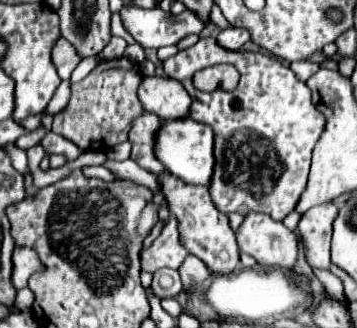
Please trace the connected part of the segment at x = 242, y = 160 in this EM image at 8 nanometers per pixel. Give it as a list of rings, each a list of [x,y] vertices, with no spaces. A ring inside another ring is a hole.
[[[213,37],[199,39],[197,45],[179,51],[175,57],[167,59],[163,63],[165,73],[171,79],[177,79],[187,93],[191,95],[191,119],[199,119],[201,123],[207,123],[215,131],[215,169],[211,175],[211,185],[209,193],[213,197],[213,203],[217,209],[225,215],[229,213],[239,213],[247,215],[251,211],[267,213],[275,221],[283,221],[287,213],[291,213],[307,185],[307,175],[309,175],[309,163],[311,163],[311,149],[315,141],[319,139],[325,119],[323,115],[313,107],[311,103],[311,91],[309,87],[295,77],[295,73],[283,65],[279,59],[271,59],[265,53],[253,53],[253,51],[227,51],[217,45]],[[219,63],[231,63],[237,67],[241,79],[235,91],[213,91],[213,93],[203,93],[195,89],[193,85],[193,75],[201,69],[219,65]]]

